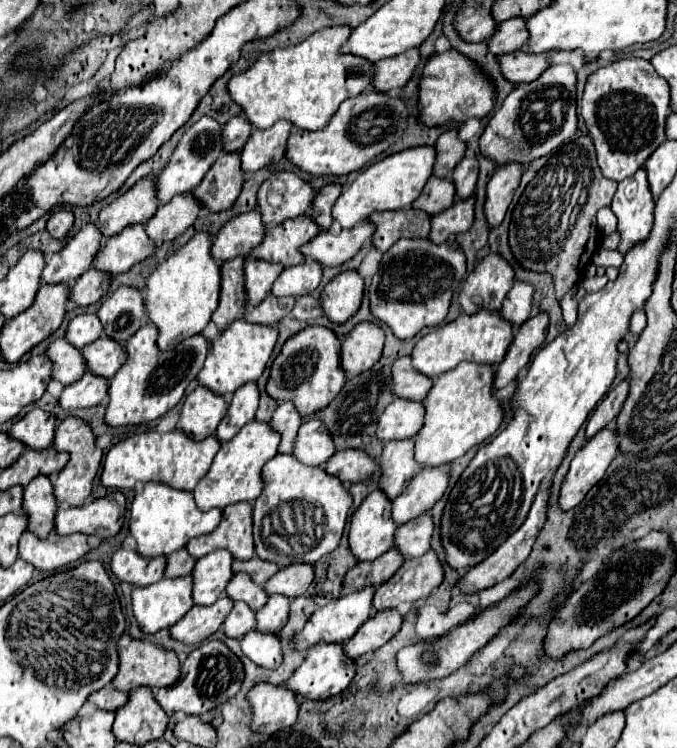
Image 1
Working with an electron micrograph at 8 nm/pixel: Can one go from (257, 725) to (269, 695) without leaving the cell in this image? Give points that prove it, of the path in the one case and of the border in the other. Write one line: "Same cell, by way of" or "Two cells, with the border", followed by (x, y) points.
Same cell, by way of (265, 711)

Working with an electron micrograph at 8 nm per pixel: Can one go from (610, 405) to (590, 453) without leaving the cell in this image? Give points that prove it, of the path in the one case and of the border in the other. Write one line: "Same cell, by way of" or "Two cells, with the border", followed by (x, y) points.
Two cells, with the border (587, 439), (595, 437), (595, 434), (598, 434), (599, 430), (602, 430), (607, 426), (613, 425)

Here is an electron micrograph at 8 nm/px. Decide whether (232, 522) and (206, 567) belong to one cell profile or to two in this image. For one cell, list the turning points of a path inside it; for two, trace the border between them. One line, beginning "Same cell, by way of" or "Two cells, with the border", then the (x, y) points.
Two cells, with the border (197, 559), (202, 558), (207, 554), (210, 554), (211, 552), (213, 552), (213, 550), (218, 549), (230, 550), (232, 557), (234, 557), (234, 559)

